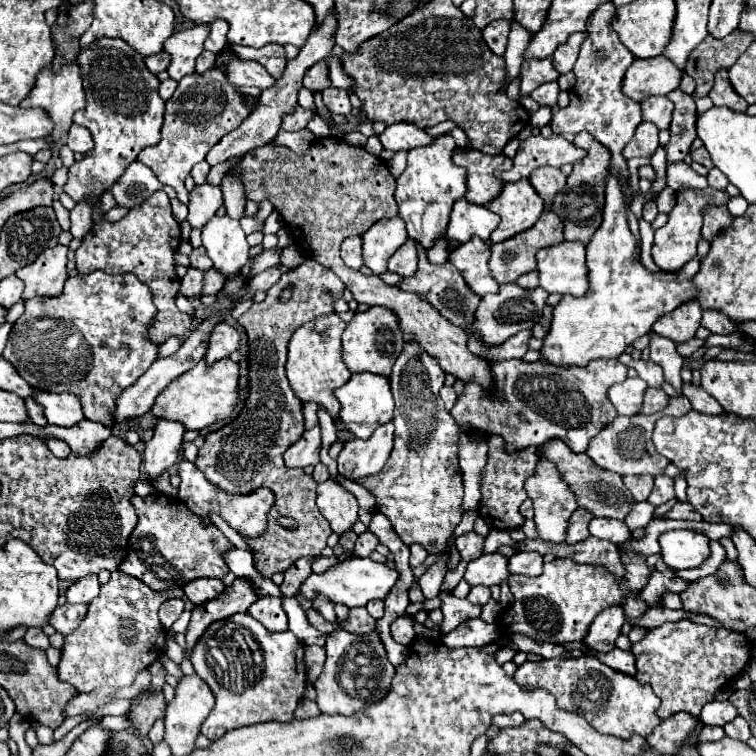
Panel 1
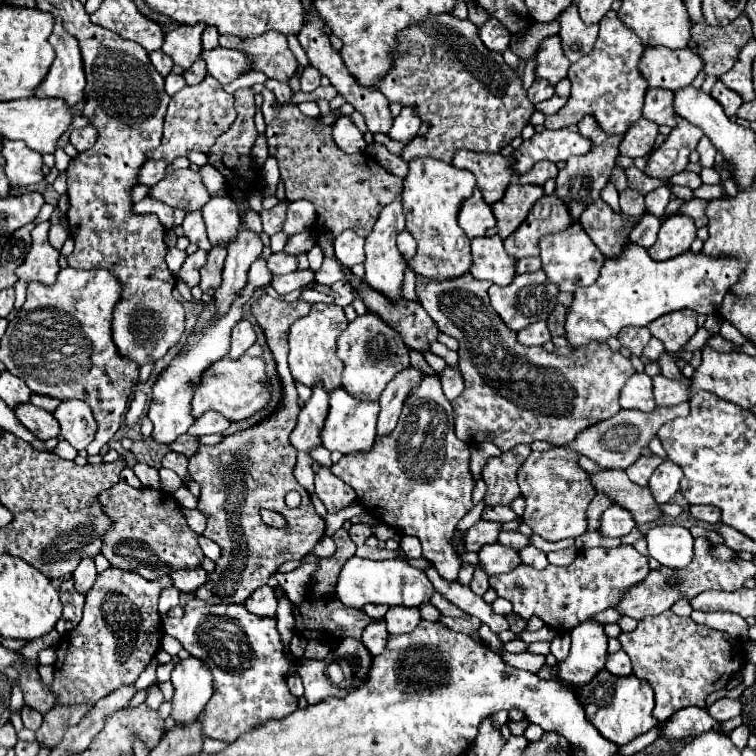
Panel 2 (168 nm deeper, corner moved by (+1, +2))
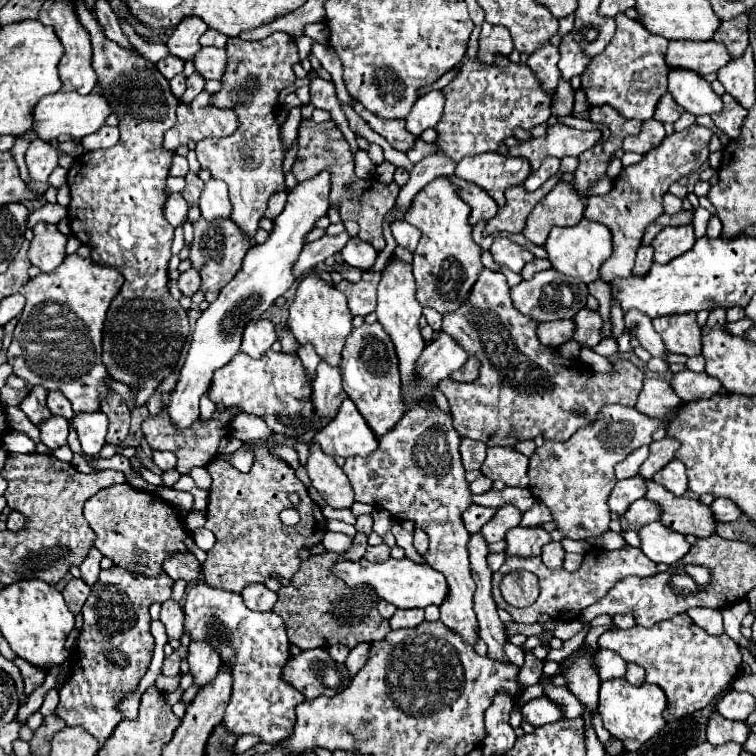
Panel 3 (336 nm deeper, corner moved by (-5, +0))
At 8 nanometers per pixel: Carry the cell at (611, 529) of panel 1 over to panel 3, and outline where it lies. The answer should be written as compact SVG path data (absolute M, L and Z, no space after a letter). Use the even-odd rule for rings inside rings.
M638 499L634 501L626 513L624 513L624 519L626 523L630 525L636 525L636 527L644 527L648 523L654 523L660 519L660 511L656 507L656 503L650 503L648 499Z

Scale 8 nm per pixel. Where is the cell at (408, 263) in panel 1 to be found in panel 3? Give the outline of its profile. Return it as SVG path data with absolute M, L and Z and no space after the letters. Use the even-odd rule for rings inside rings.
M398 221L398 223L392 223L390 229L392 229L392 235L400 247L404 247L410 253L416 251L418 241L420 241L420 231L416 227L408 225L406 221Z

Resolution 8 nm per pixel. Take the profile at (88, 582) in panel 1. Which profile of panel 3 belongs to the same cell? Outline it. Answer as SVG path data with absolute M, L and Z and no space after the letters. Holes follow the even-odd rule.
M92 547L90 553L88 553L88 557L84 559L84 563L80 565L82 579L84 579L84 583L90 585L90 587L98 581L98 575L100 575L100 559L102 559L102 553L100 553L96 547Z

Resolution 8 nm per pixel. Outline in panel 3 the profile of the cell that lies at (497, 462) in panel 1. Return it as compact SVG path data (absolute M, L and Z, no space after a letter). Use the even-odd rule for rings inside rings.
M490 447L480 471L492 481L504 481L508 487L528 487L528 477L526 477L528 457L524 457L522 453L516 453L512 447Z

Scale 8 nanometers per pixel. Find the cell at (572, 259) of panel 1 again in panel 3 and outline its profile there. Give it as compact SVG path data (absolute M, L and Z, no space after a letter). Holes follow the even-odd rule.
M582 219L582 221L584 223L578 223L574 227L554 227L544 247L548 251L548 261L558 273L566 277L582 279L582 283L588 285L600 279L600 273L598 273L600 265L612 255L612 239L610 239L610 231L606 225L594 223L588 219Z

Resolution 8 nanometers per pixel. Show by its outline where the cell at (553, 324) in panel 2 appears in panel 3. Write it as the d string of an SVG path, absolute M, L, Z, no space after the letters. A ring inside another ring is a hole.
M580 309L574 317L572 317L576 329L574 329L574 341L578 341L580 345L588 345L588 347L596 347L602 341L600 335L600 327L602 327L602 319L598 315L598 311L590 311L590 309Z

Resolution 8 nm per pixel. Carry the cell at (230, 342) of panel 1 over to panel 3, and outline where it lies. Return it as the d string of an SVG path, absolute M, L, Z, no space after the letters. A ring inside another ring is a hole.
M254 319L246 325L242 335L242 351L258 359L276 341L276 329L268 319Z

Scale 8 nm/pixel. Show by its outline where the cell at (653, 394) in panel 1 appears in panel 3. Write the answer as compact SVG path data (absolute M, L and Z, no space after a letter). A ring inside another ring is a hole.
M688 369L674 373L670 385L672 385L674 393L682 399L682 403L708 399L710 395L722 391L722 385L718 383L718 379L714 379L706 373L694 373Z

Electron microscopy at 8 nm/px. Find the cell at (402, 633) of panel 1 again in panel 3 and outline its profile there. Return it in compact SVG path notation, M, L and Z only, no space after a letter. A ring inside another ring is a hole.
M396 609L396 613L390 619L392 629L404 629L404 627L418 627L424 621L424 609Z

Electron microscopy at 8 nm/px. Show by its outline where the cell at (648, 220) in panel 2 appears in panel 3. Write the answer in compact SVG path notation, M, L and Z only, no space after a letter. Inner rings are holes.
M642 245L638 249L638 255L636 255L636 265L632 269L634 275L644 275L650 265L652 265L652 257L654 257L654 247L652 245Z

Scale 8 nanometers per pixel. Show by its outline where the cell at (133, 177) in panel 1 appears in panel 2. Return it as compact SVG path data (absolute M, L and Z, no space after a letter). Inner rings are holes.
M146 161L144 163L144 167L142 167L142 171L140 171L140 177L138 177L138 181L142 183L142 185L148 185L148 187L152 187L152 185L156 185L158 181L162 181L164 179L164 175L166 175L166 169L168 169L170 165L168 165L168 161Z

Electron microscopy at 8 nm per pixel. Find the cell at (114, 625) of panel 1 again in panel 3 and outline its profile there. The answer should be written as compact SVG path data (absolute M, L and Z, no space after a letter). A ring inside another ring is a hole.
M116 565L110 567L108 571L100 573L98 583L92 587L92 593L82 609L84 627L80 631L76 649L70 653L70 657L66 661L68 677L66 677L66 683L60 687L60 703L56 707L56 715L62 717L66 721L66 725L84 727L86 731L90 731L92 737L96 737L100 741L100 745L110 737L114 727L122 721L120 713L114 711L114 705L126 691L136 689L138 681L144 677L144 673L148 671L148 665L152 661L154 637L150 633L152 617L150 617L148 609L152 603L164 603L166 599L170 599L172 585L174 585L174 581L166 573L150 579L150 577L142 577L138 573L130 573Z

